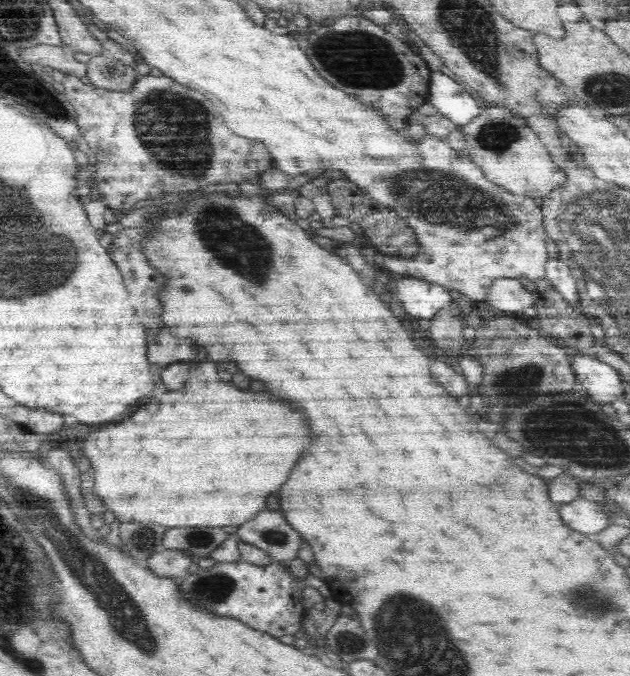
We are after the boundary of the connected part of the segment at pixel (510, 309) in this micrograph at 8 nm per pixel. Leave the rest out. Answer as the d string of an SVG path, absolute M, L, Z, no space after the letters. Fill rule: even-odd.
M504 276L492 280L486 299L493 306L493 311L520 315L523 308L535 304L537 293L530 292L518 277Z

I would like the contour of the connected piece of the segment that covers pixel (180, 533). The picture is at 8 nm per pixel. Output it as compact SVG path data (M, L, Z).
M184 526L169 528L163 536L164 550L178 550L185 555L197 554L204 562L210 562L210 556L229 537L224 528L194 528Z

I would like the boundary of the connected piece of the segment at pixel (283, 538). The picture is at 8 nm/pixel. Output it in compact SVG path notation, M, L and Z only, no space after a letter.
M262 510L252 520L246 520L246 524L236 526L233 536L239 542L261 548L278 563L296 558L303 541L280 512L270 510Z

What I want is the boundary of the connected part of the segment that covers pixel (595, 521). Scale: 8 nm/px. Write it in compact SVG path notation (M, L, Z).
M581 496L570 500L570 502L558 503L558 510L560 510L558 512L560 520L566 526L585 535L599 533L609 526L606 517L598 511L598 505Z

